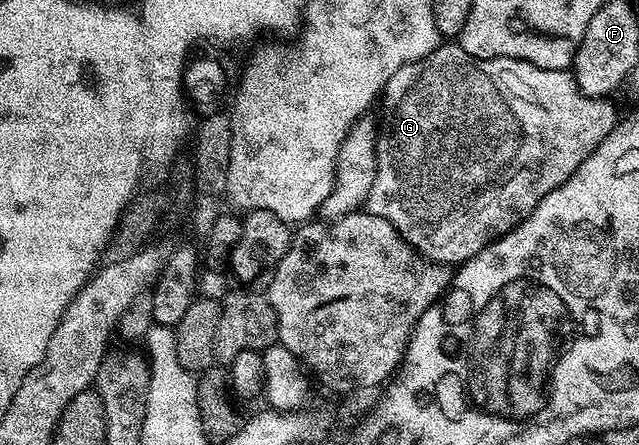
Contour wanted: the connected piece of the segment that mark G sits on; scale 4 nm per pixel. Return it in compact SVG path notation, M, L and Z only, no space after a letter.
M443 43L440 44L438 49L433 50L428 57L422 57L420 61L414 61L412 65L401 67L401 71L397 71L397 75L393 75L391 82L391 89L385 87L381 94L387 106L382 108L381 111L387 115L387 133L377 133L383 141L379 138L375 139L375 159L376 167L375 172L379 174L379 181L373 179L373 187L369 187L369 195L365 202L366 212L377 215L381 219L385 219L389 223L393 223L393 227L403 237L404 241L411 246L412 249L418 251L428 261L446 265L448 267L458 267L464 261L469 260L473 255L477 255L485 246L491 244L493 241L499 240L505 233L511 232L519 224L522 223L527 216L537 207L537 203L541 203L541 199L545 199L545 195L549 195L549 191L553 191L557 187L561 187L561 183L565 183L565 179L569 179L573 175L573 171L577 171L577 167L581 167L581 163L585 163L585 159L589 159L589 155L594 149L603 142L606 137L614 131L617 124L617 116L615 117L615 109L610 105L610 100L607 97L584 97L580 92L578 86L575 84L575 78L570 72L562 69L542 69L528 61L518 61L512 57L463 57L463 49L457 43Z

